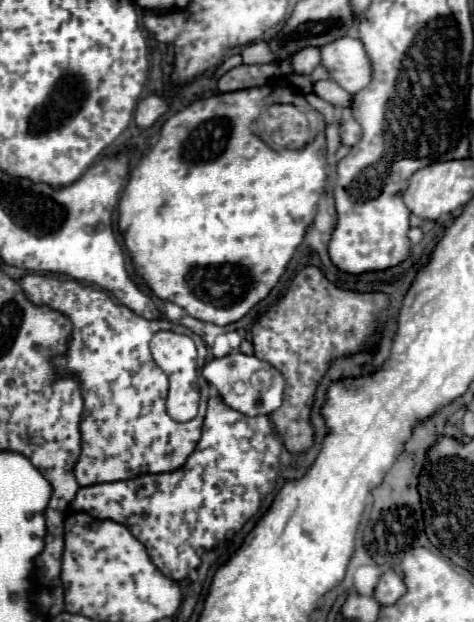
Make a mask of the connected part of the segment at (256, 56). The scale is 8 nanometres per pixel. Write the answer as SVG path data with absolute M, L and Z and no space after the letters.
M254 42L242 50L242 58L246 64L276 64L276 56L272 54L270 46L266 42Z

